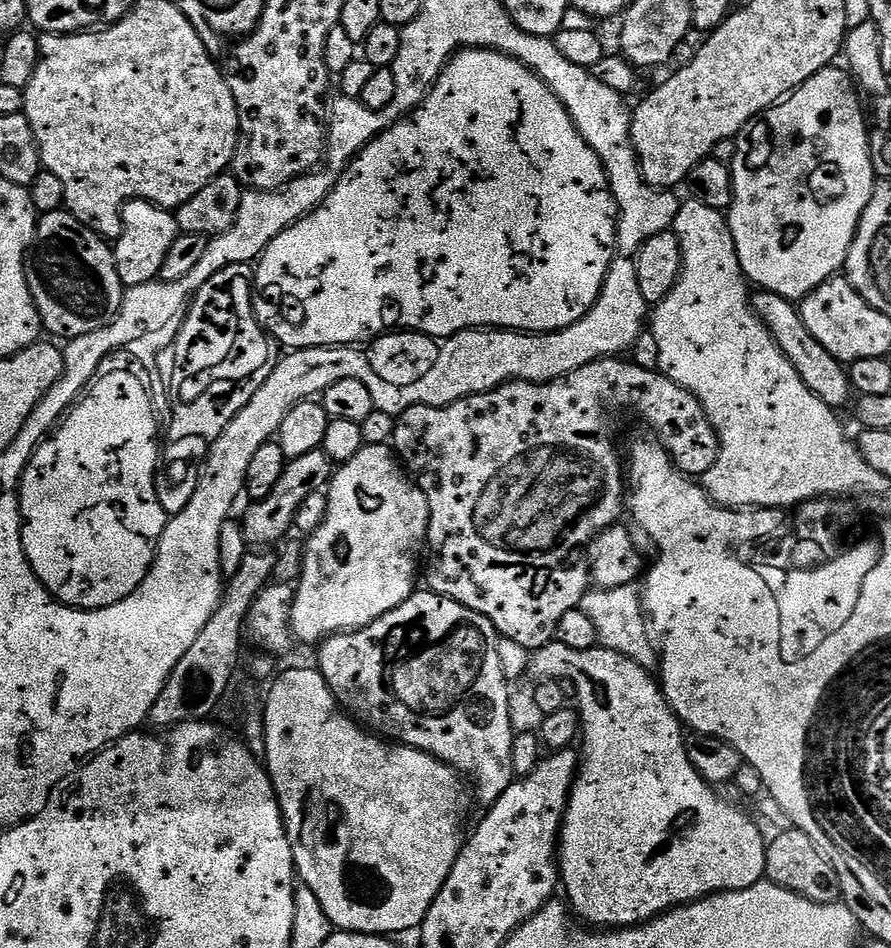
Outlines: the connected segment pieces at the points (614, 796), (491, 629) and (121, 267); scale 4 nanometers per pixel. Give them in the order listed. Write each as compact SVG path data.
M553 642L535 649L531 653L530 672L531 675L540 676L536 678L566 678L570 682L574 682L576 687L576 700L582 725L582 744L584 740L584 756L582 752L578 760L576 780L572 783L572 793L568 795L564 821L560 827L558 867L563 887L568 887L567 903L570 905L571 911L585 925L595 926L600 930L635 928L637 924L646 924L658 916L663 916L665 912L679 908L681 904L693 904L695 900L703 900L706 896L713 896L715 892L746 890L765 879L766 836L760 833L759 826L742 809L735 808L728 800L723 800L716 793L719 791L713 785L707 784L698 774L698 770L694 770L684 745L685 729L677 720L672 707L664 699L657 677L649 669L638 666L638 662L634 662L609 648L597 646L579 652L578 650L570 650L570 646L562 646L558 642Z
M431 590L423 591L413 591L412 596L406 598L406 602L402 602L402 606L382 614L382 618L378 618L370 626L359 628L357 632L341 632L329 636L319 645L318 651L320 653L317 654L314 664L322 674L322 678L326 678L337 704L347 715L359 721L365 729L371 730L389 741L407 744L409 748L429 752L431 756L437 756L438 759L462 770L467 779L468 776L472 779L472 784L476 787L477 798L484 803L484 806L491 806L494 802L498 802L500 795L512 785L514 779L512 763L510 762L510 750L514 735L512 708L508 705L508 687L510 684L502 670L502 662L498 662L498 650L496 649L498 633L493 624L482 614L462 606L457 600L452 600L449 596L440 596Z
M130 200L120 209L120 237L114 242L118 278L125 289L149 284L159 277L162 262L178 235L175 215L149 200Z

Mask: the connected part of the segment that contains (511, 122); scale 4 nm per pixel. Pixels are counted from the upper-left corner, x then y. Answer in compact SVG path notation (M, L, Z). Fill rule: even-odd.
M466 48L457 52L419 108L412 109L394 127L369 139L347 168L352 176L341 175L315 210L289 228L283 228L255 265L254 292L259 303L260 300L264 303L263 319L280 320L270 332L285 344L285 349L324 348L329 342L361 339L386 326L399 324L415 325L434 333L452 332L467 324L480 324L486 330L557 332L578 322L596 305L618 252L618 213L608 175L598 154L594 154L574 126L563 102L538 74L505 52L495 52L493 48Z

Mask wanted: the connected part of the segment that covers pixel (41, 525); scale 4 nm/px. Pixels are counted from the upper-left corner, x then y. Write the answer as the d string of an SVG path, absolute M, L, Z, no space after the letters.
M112 373L96 384L96 390L91 395L86 392L81 395L67 415L61 419L55 431L41 443L36 453L30 458L24 476L20 480L22 546L34 574L44 584L44 589L55 596L61 604L66 604L70 608L83 608L85 610L114 606L132 595L132 591L138 587L152 569L152 563L156 561L156 547L160 545L164 528L170 519L159 501L158 493L156 493L156 476L158 465L161 463L160 454L162 458L162 452L161 450L159 452L156 446L158 446L158 440L153 435L152 413L148 410L148 400L147 396L144 395L144 389L140 388L140 384L136 383L132 376L124 373Z

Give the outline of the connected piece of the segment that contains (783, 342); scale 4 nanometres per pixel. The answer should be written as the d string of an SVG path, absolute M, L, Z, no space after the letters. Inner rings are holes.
M763 290L757 291L751 297L751 301L752 308L770 330L774 342L778 342L782 354L786 354L786 358L790 358L794 370L798 370L798 378L802 378L802 382L806 382L806 386L810 386L810 390L814 394L818 394L818 398L822 398L822 402L826 402L826 406L843 410L848 404L848 399L850 399L850 404L854 393L847 367L836 360L834 354L830 354L830 350L826 350L826 346L822 346L822 342L818 342L818 338L814 338L814 334L810 334L806 330L800 317L799 307L793 301L783 300L778 294Z

